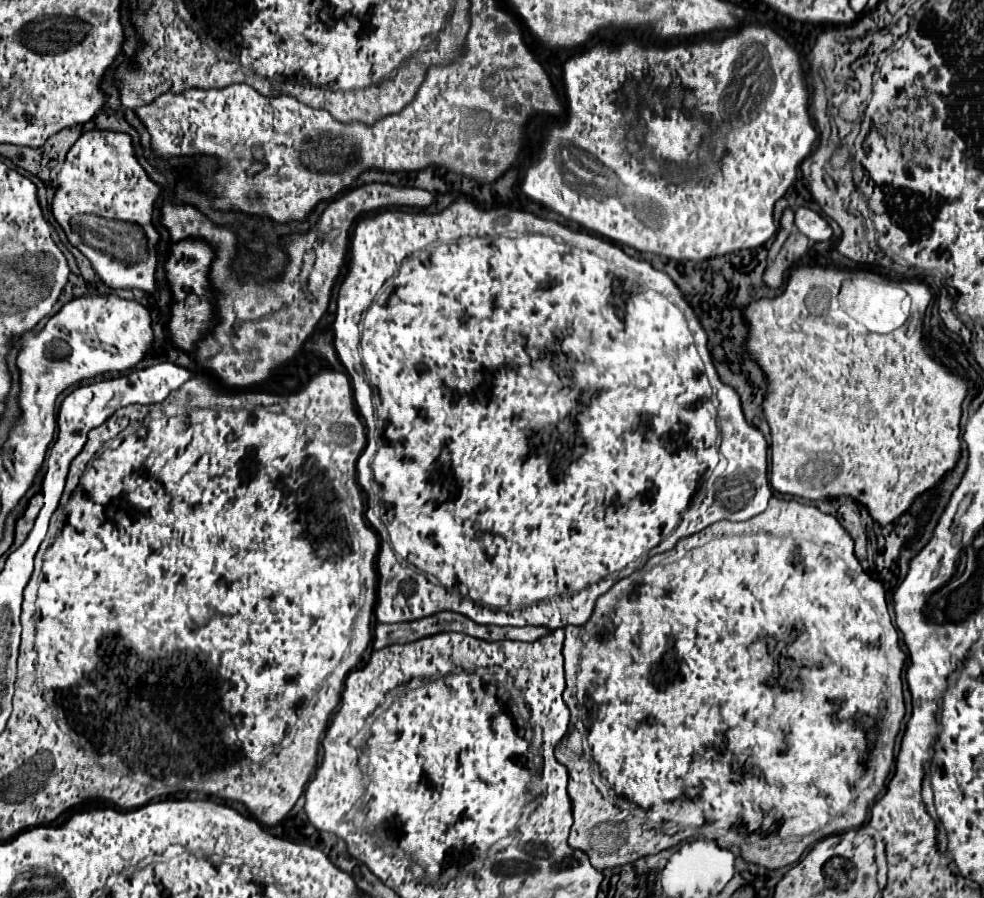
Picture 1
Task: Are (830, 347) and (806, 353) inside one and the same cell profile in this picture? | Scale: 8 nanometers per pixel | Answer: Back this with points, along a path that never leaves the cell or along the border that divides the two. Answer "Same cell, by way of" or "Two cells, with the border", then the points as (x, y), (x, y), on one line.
Same cell, by way of (813, 350)

